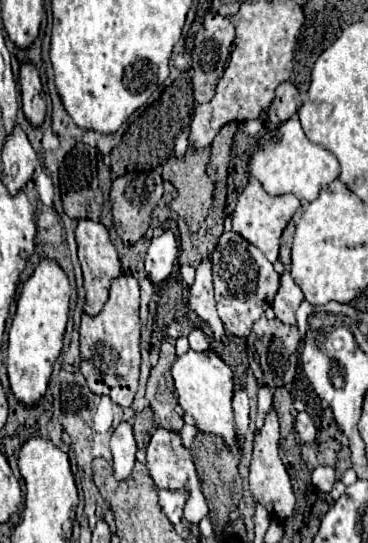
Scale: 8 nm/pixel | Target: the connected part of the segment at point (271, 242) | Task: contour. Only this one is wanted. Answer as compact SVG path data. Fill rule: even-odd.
M249 180L249 184L245 186L245 190L241 192L239 200L237 200L237 208L233 212L233 230L243 238L249 240L249 244L257 246L265 258L269 262L277 262L279 260L279 238L283 228L287 226L287 222L291 220L291 216L295 214L295 210L301 206L301 200L293 194L285 194L285 196L269 196L261 184L257 184L257 180Z

